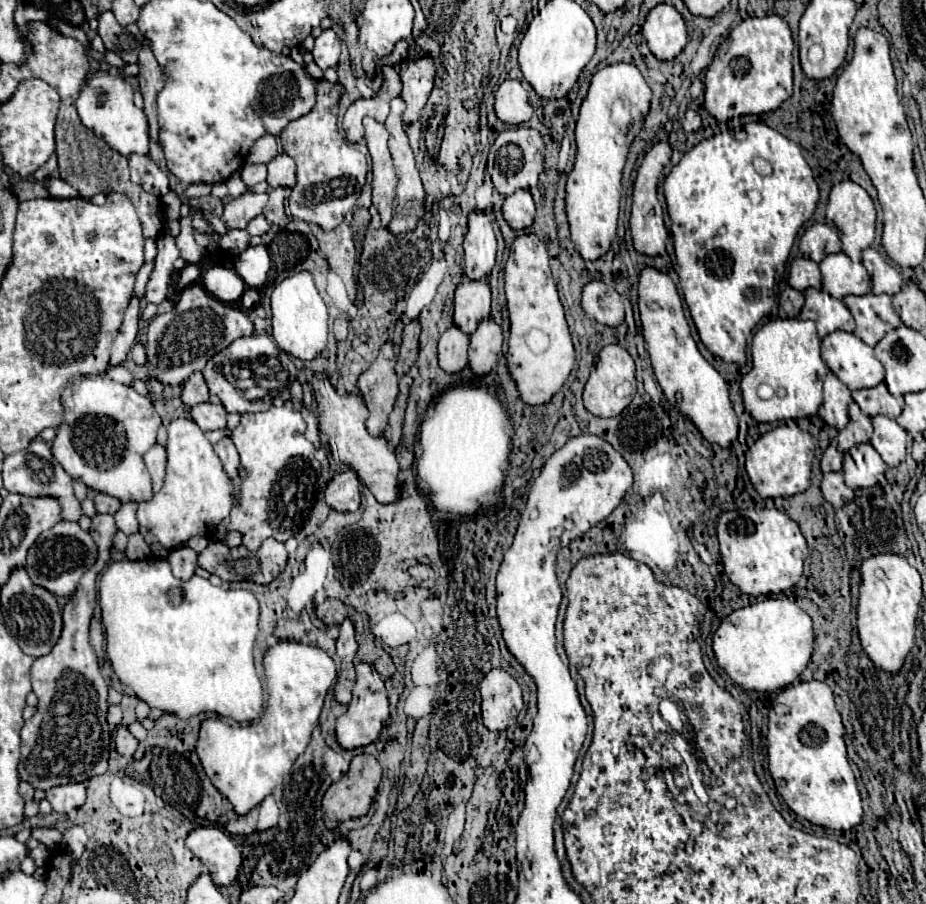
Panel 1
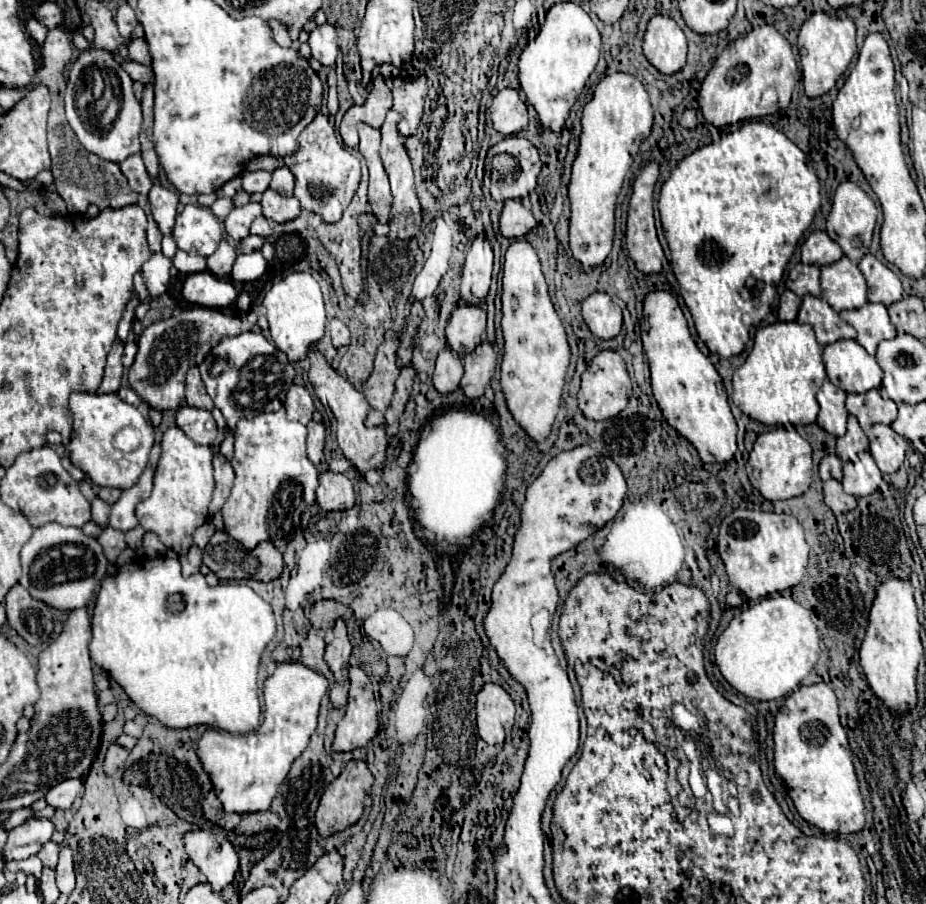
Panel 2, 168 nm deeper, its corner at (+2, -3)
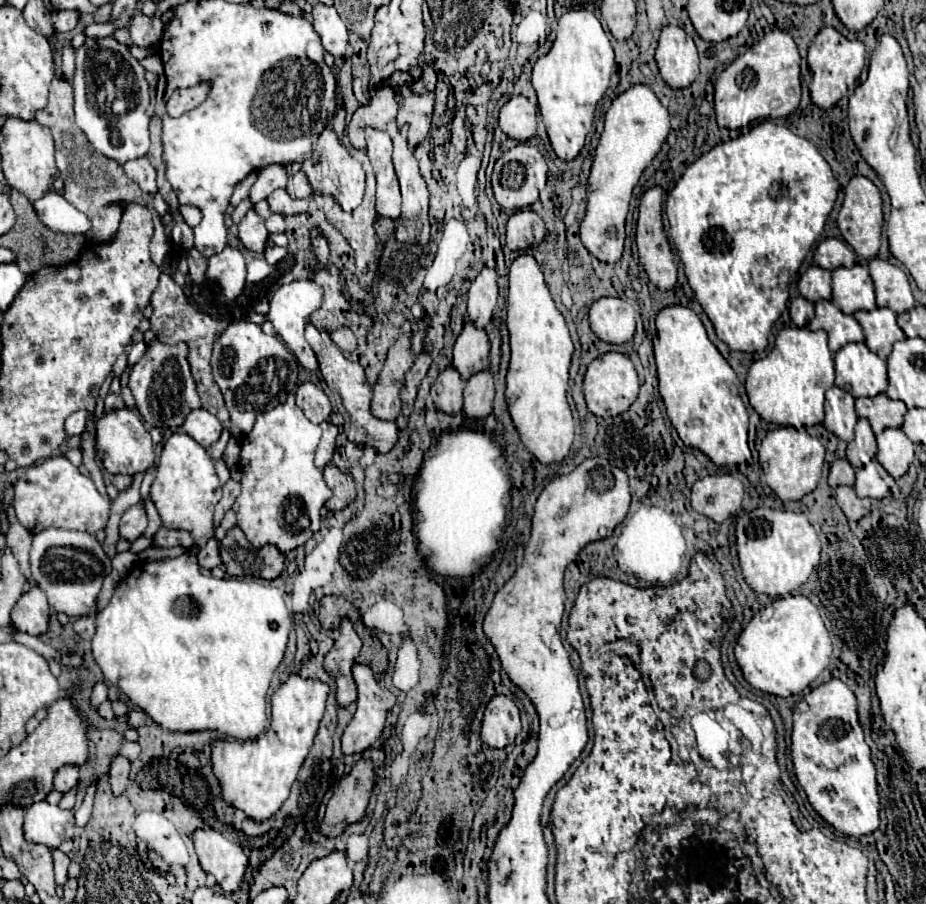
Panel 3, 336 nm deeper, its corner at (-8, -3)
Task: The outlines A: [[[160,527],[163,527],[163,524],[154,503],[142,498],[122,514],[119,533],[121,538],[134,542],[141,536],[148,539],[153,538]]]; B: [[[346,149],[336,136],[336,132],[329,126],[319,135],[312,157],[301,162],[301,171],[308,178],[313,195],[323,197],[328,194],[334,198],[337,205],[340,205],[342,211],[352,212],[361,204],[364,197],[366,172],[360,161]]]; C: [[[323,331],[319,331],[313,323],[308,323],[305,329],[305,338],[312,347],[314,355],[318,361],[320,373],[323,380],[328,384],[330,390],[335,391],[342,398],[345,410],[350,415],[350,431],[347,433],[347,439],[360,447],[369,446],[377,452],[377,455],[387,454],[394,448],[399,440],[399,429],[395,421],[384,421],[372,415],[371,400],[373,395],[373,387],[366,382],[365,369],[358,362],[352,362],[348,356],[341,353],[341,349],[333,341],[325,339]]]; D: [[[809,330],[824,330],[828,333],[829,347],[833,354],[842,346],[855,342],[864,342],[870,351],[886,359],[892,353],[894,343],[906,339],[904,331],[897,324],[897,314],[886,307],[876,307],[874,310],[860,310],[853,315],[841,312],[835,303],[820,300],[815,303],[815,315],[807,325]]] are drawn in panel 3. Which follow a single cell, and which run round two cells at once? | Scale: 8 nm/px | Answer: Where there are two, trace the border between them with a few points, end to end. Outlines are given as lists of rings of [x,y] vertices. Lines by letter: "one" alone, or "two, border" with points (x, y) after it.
A: two, border (145, 499), (144, 509), (147, 525), (142, 533), (143, 535)
B: one
C: one
D: two, border (853, 314), (853, 317), (862, 328), (864, 341)

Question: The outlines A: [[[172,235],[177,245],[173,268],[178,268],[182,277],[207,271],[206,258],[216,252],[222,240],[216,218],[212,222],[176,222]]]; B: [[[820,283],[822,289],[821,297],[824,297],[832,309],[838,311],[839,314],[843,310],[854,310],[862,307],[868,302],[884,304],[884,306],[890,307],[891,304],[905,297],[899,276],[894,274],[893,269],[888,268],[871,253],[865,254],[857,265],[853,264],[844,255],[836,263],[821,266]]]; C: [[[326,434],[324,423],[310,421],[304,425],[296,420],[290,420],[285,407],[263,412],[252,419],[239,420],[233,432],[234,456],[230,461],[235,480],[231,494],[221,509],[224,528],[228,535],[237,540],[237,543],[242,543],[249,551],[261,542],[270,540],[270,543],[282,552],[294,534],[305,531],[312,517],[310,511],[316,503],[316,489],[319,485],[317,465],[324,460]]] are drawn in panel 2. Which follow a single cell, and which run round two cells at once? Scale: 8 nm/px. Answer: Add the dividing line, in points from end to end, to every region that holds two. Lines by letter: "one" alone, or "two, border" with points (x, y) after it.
A: two, border (177, 249), (202, 255), (205, 258)
B: two, border (857, 264), (857, 268), (866, 283), (866, 299), (868, 301)
C: two, border (307, 425), (306, 455), (316, 465)

